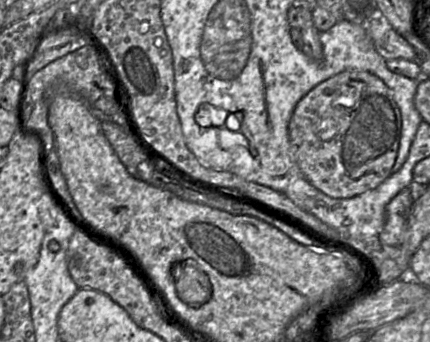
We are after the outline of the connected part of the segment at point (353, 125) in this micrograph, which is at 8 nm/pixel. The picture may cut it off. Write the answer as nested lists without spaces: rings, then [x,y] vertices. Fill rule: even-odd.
[[[356,70],[341,72],[309,91],[297,103],[288,127],[292,153],[304,177],[324,194],[343,199],[375,189],[392,174],[401,130],[401,111],[388,86],[374,74]],[[325,118],[338,122],[338,133],[328,141],[318,137],[318,126]]]

